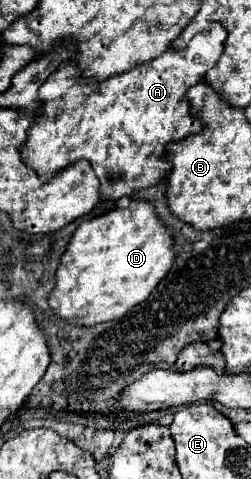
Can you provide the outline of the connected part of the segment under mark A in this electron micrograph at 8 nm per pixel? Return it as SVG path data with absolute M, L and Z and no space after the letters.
M211 23L211 29L205 33L197 33L185 49L167 49L157 59L139 65L129 73L115 75L103 83L83 83L77 77L79 69L73 63L63 63L39 87L41 113L33 121L33 127L29 127L27 143L23 143L23 147L19 149L23 161L43 179L43 183L47 183L51 175L57 175L75 161L89 161L101 181L101 201L119 201L121 197L129 197L131 193L157 185L171 171L171 165L165 159L165 145L201 131L201 121L189 115L189 101L185 93L189 87L203 81L205 73L219 61L225 39L225 27L219 23Z

